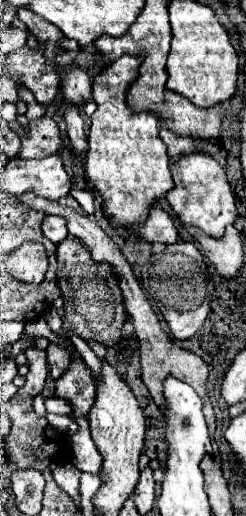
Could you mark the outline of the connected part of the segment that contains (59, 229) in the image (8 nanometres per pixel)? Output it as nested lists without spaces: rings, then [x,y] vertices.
[[[47,215],[43,219],[43,235],[47,239],[51,239],[53,243],[59,243],[63,241],[69,233],[67,233],[67,227],[65,227],[65,219],[61,217],[55,217],[55,215]]]

